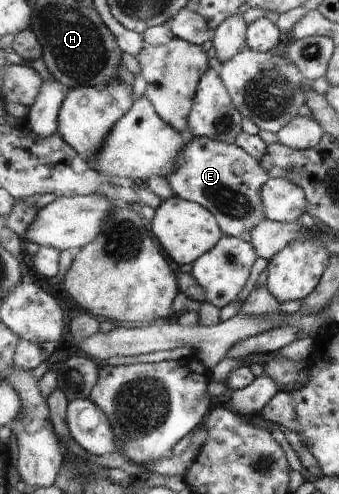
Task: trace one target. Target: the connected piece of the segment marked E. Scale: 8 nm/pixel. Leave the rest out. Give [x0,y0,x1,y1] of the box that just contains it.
[166,137,270,237]

